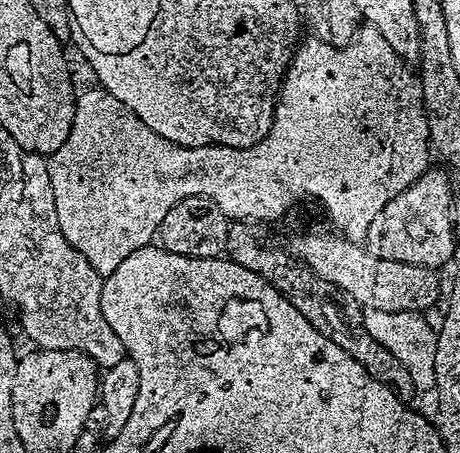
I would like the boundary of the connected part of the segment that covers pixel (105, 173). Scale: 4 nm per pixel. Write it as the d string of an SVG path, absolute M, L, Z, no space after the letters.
M358 27L353 39L340 46L322 40L309 40L306 44L301 42L296 45L285 69L285 74L281 78L279 99L273 105L273 121L270 122L269 132L262 137L259 143L250 148L225 148L222 144L181 148L177 144L167 142L167 138L155 134L155 130L148 128L134 112L127 110L123 106L123 102L119 102L119 98L112 96L107 89L92 86L93 88L87 89L85 93L80 93L77 96L75 118L71 122L71 134L67 134L67 142L63 142L63 146L59 146L59 150L50 152L47 156L51 190L55 194L57 221L61 232L71 242L71 246L75 250L79 250L79 254L83 254L83 258L87 258L87 262L91 262L93 269L104 278L112 274L115 266L119 266L119 262L123 262L123 258L135 254L135 250L150 247L152 240L149 239L152 236L154 239L158 235L163 218L167 218L167 210L171 210L171 206L175 206L175 202L188 196L206 196L219 206L219 210L223 210L225 216L231 218L235 216L235 213L249 214L250 219L259 220L264 214L270 212L271 198L279 197L285 184L289 184L288 193L290 195L304 190L305 193L314 193L316 196L328 200L336 208L337 216L345 225L349 225L351 230L359 230L364 234L371 226L371 218L375 218L375 214L379 214L379 210L383 210L383 206L387 206L387 202L391 198L395 198L397 192L407 190L407 186L411 186L414 181L418 180L426 169L425 151L430 151L431 148L429 124L425 120L427 101L418 77L416 75L409 76L408 70L401 65L404 64L402 57L393 53L391 46L387 46L387 42L383 42L383 38L374 28Z

